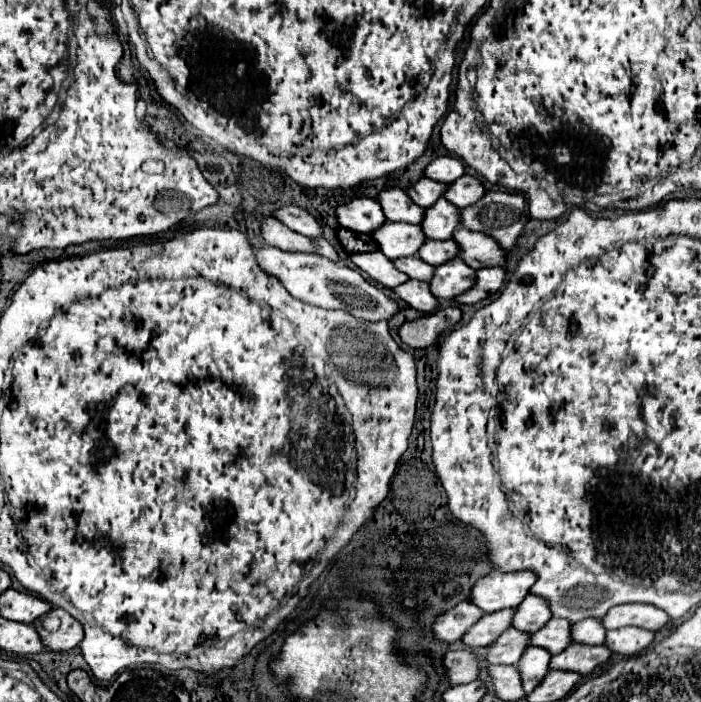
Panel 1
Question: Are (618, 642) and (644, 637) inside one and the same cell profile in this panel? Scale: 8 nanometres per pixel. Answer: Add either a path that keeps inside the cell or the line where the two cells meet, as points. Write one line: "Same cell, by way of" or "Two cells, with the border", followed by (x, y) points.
Same cell, by way of (620, 638)

